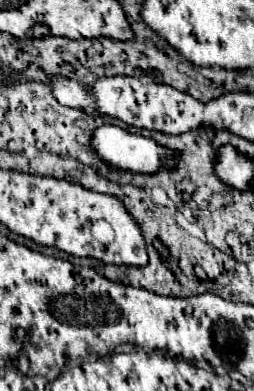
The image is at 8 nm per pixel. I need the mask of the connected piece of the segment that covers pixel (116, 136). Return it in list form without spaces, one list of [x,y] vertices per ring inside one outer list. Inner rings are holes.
[[[112,124],[98,126],[92,134],[90,146],[96,152],[96,156],[100,160],[104,160],[108,166],[112,166],[116,170],[140,172],[140,174],[156,174],[156,170],[160,170],[160,168],[174,170],[178,156],[180,156],[176,150],[170,150],[166,146],[156,144],[152,138],[146,138],[142,134],[132,134],[128,130],[122,130],[120,126],[112,126]]]

